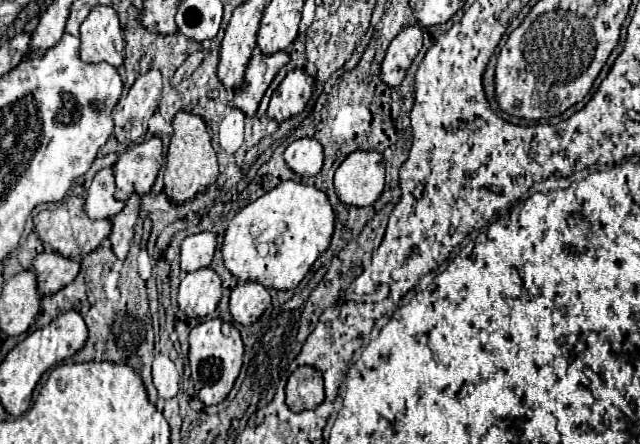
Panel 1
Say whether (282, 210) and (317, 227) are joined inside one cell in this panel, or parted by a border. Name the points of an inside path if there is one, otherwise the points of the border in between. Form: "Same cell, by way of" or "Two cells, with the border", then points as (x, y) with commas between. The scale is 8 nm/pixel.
Same cell, by way of (302, 205), (318, 223)

